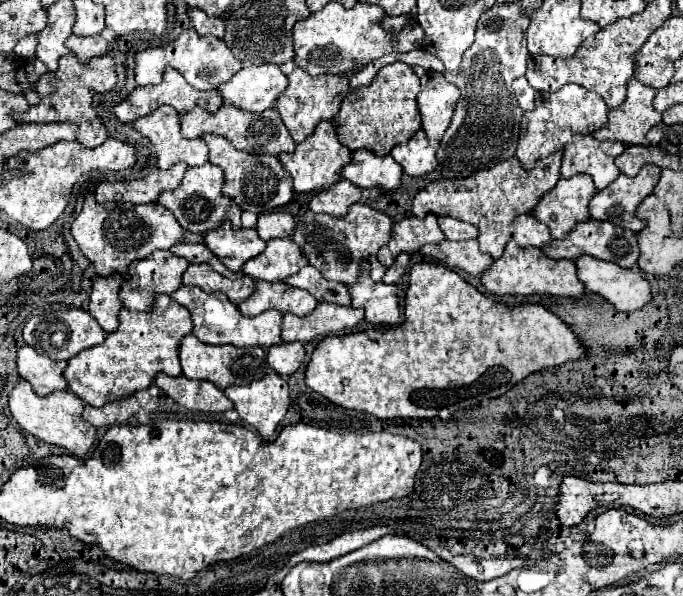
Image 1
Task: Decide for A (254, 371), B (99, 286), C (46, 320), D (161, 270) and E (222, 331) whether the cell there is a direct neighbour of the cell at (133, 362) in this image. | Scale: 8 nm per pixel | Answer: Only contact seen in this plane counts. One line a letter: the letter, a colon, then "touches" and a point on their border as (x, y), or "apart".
A: touches (178, 352)
B: touches (118, 322)
C: touches (88, 347)
D: touches (151, 304)
E: touches (183, 307)

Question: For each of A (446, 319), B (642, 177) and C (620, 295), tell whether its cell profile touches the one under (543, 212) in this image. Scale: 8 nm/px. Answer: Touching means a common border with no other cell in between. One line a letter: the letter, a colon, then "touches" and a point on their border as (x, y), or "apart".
A: apart
B: touches (589, 202)
C: apart

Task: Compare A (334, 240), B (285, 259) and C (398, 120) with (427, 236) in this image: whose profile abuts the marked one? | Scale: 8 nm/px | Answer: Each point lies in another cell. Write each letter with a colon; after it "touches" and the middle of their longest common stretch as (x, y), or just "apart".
A: touches (384, 245)
B: apart
C: apart

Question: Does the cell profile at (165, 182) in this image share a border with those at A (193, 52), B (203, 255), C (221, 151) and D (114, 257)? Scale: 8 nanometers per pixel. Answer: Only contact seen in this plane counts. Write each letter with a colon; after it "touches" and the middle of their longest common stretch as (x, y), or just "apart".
A: apart
B: apart
C: apart
D: touches (120, 202)

